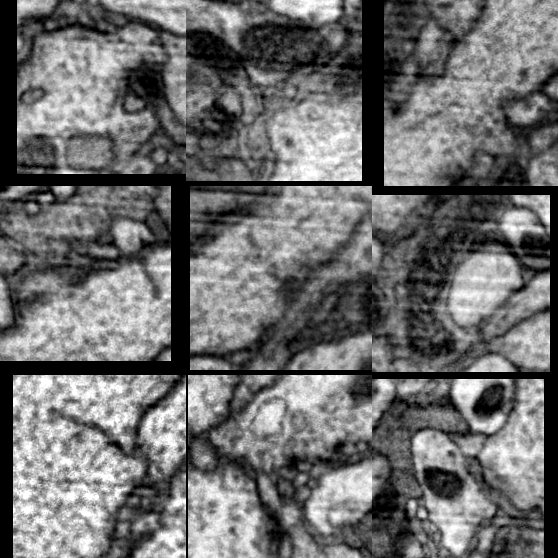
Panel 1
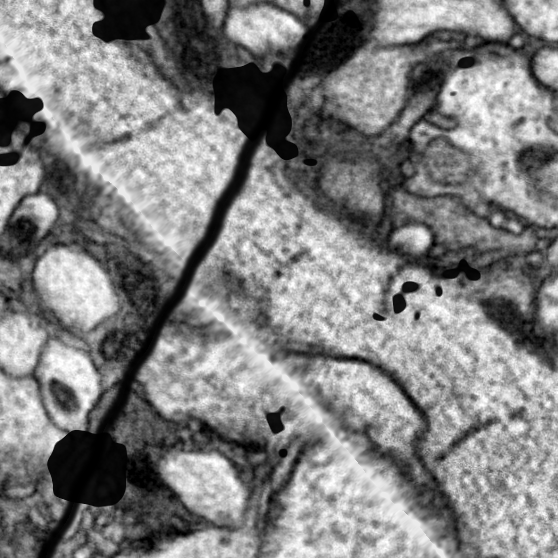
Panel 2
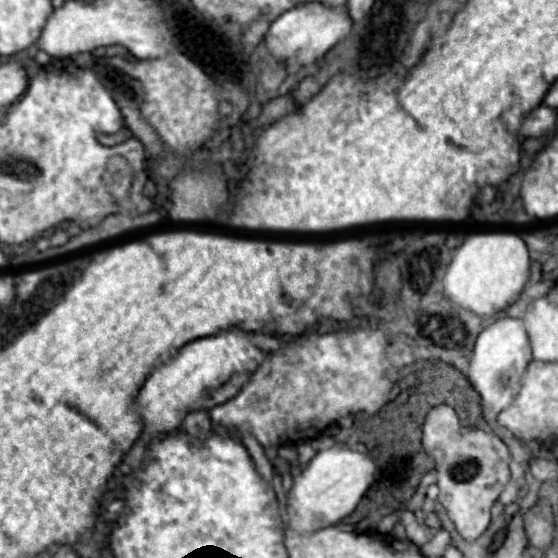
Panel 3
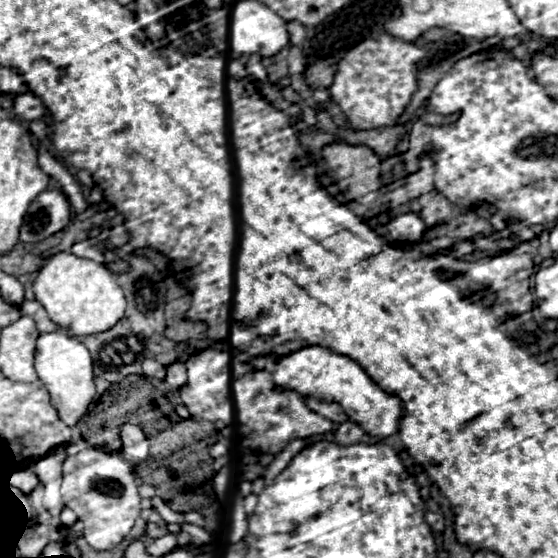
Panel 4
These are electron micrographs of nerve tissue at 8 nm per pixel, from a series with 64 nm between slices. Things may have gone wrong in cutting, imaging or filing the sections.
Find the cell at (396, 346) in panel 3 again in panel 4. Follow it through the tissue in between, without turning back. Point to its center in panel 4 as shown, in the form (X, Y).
(175, 375)

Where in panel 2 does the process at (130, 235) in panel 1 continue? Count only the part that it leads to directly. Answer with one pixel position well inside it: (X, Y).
(413, 240)

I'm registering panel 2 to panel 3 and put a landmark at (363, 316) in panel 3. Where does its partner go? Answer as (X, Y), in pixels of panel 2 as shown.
(174, 321)

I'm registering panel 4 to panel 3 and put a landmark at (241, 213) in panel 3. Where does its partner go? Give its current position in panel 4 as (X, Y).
(302, 189)

